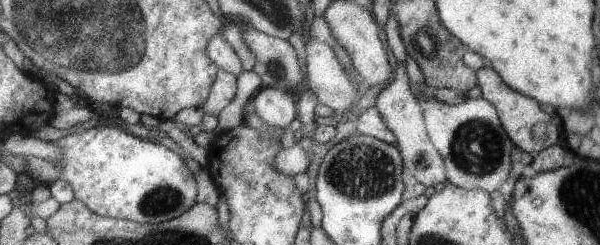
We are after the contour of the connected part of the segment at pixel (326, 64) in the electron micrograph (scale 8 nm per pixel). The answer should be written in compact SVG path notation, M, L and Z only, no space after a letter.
M315 36L303 40L300 46L306 54L307 85L316 103L337 113L348 111L361 94L350 83L332 48Z

